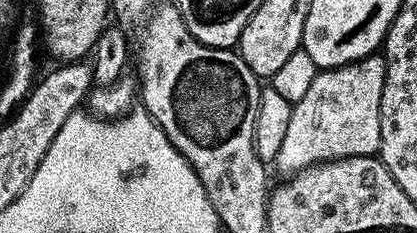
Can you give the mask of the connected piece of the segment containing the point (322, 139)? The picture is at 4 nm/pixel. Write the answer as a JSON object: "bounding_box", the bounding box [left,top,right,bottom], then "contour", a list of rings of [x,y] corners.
{"bounding_box":[275,58,386,176],"contour":[[[373,58],[318,71],[310,89],[292,110],[275,158],[278,170],[292,176],[310,166],[341,158],[374,157],[381,148],[381,104],[386,66]]]}

